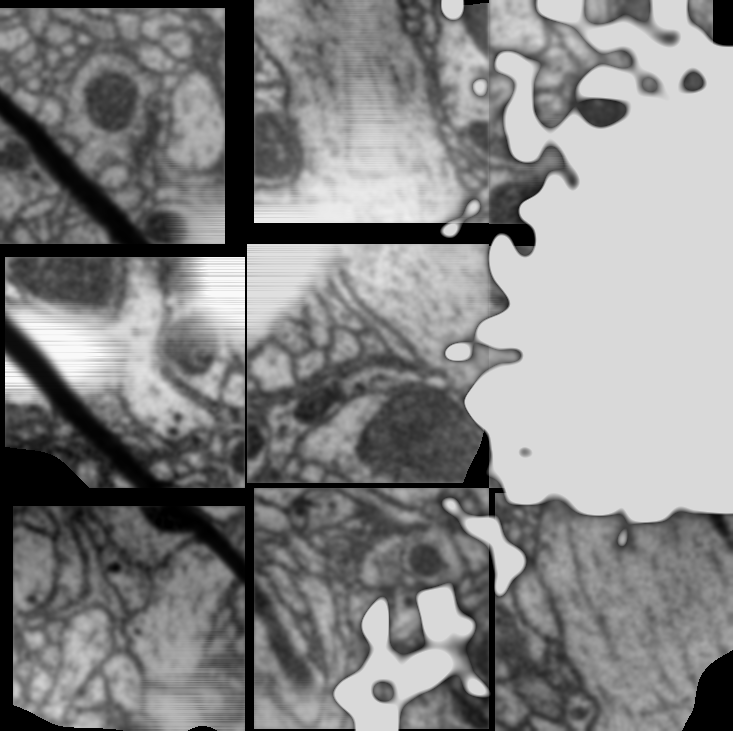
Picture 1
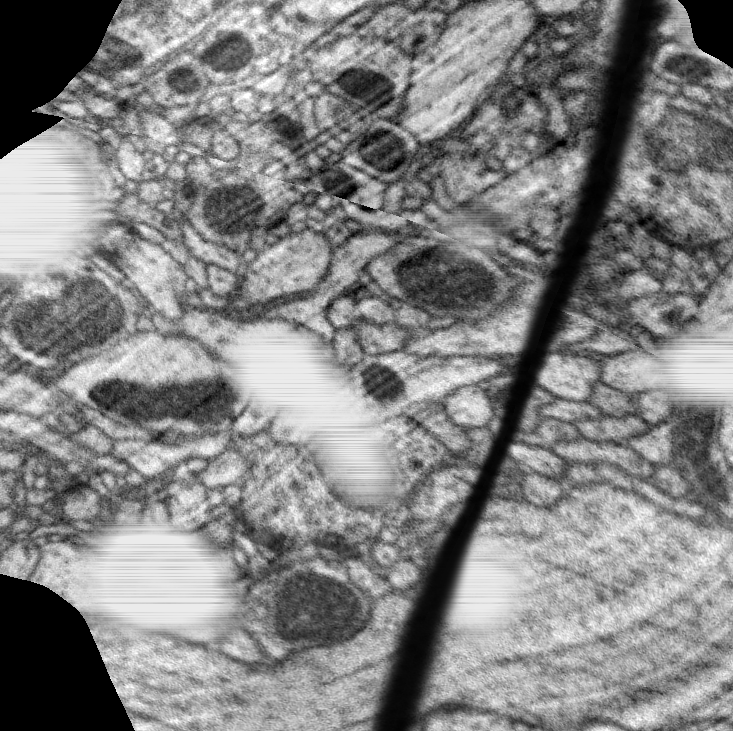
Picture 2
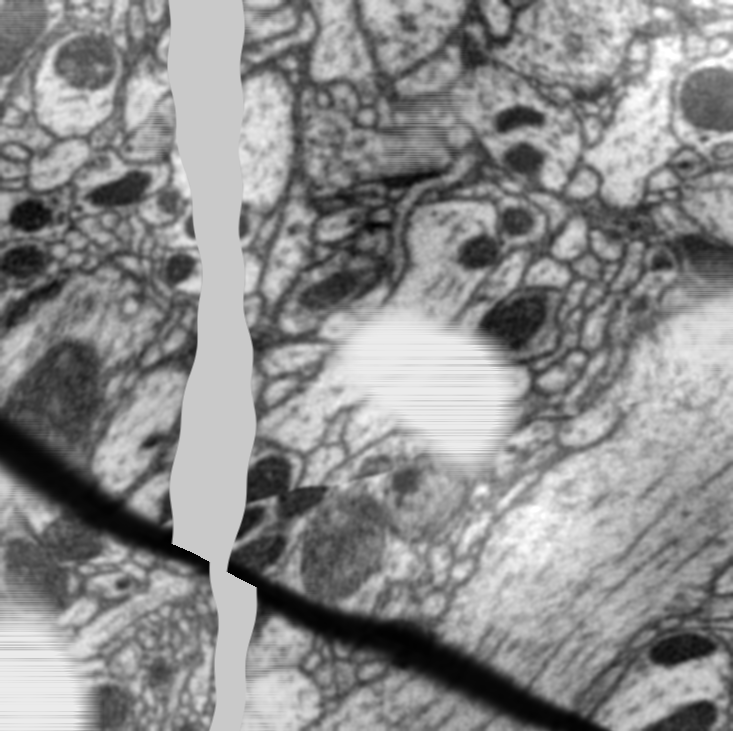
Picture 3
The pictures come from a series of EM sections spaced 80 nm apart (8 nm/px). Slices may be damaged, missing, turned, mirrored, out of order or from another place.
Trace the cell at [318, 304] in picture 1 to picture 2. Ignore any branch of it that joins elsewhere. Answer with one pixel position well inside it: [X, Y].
[615, 430]

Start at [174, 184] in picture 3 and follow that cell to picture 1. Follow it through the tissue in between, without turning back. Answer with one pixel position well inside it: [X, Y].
[170, 638]

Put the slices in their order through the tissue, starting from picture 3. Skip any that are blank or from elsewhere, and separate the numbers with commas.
3, 2, 1

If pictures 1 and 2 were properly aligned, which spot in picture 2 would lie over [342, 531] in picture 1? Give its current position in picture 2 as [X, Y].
[113, 507]

